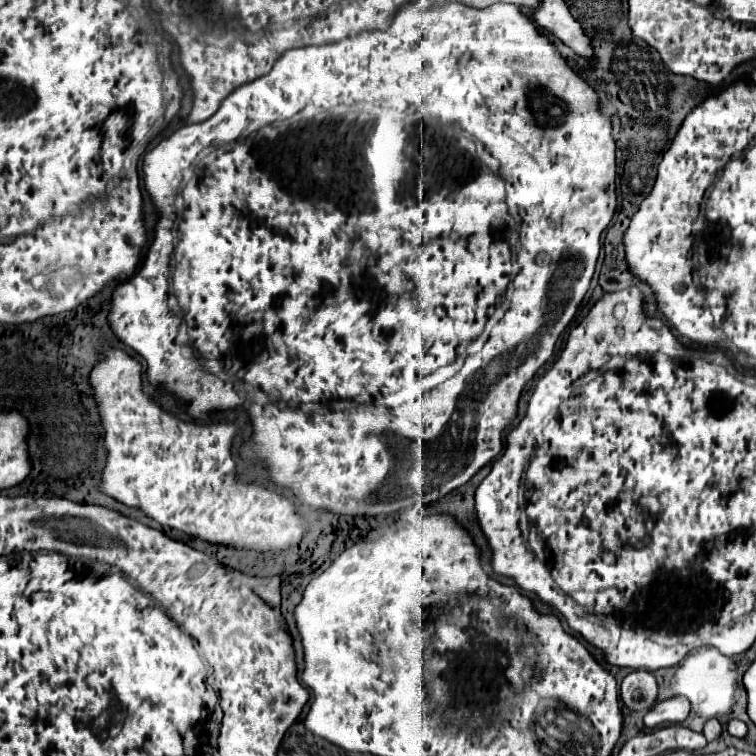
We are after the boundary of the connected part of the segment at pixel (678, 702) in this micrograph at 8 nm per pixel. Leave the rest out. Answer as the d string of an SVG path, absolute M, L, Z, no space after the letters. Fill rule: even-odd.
M673 697L655 703L649 713L645 715L645 725L655 729L661 725L671 725L671 723L683 723L691 711L689 699L683 697Z

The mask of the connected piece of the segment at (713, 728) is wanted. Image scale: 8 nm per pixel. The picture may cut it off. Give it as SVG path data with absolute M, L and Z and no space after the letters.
M709 719L709 721L705 723L703 735L707 737L707 741L713 741L713 739L717 739L717 737L721 735L721 723L719 723L717 719Z

